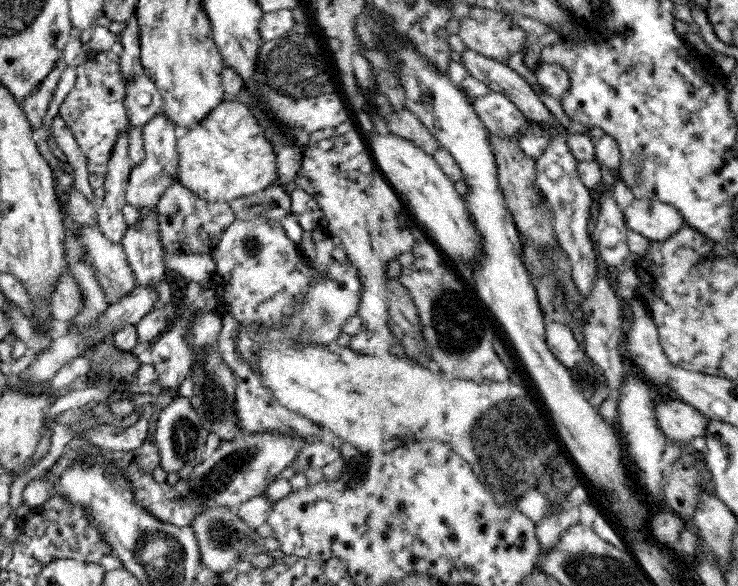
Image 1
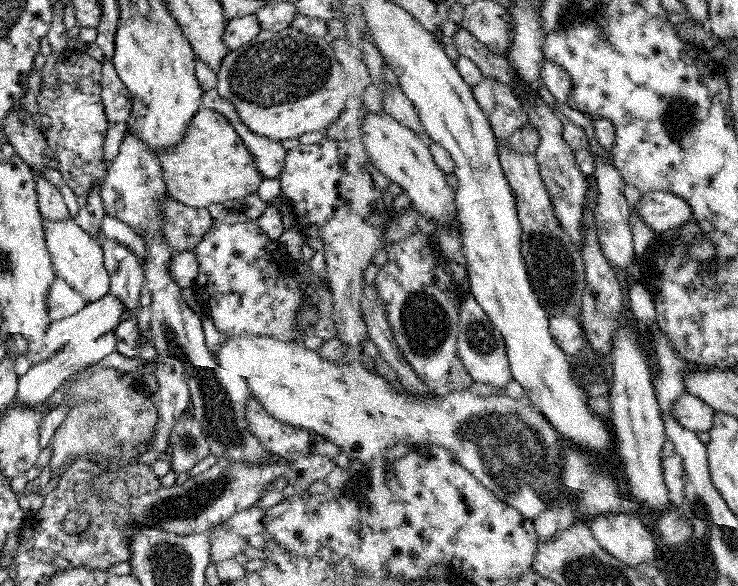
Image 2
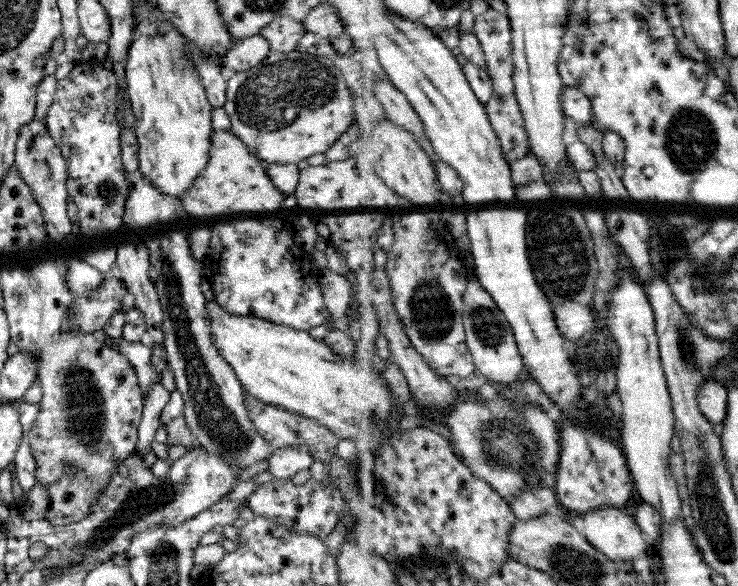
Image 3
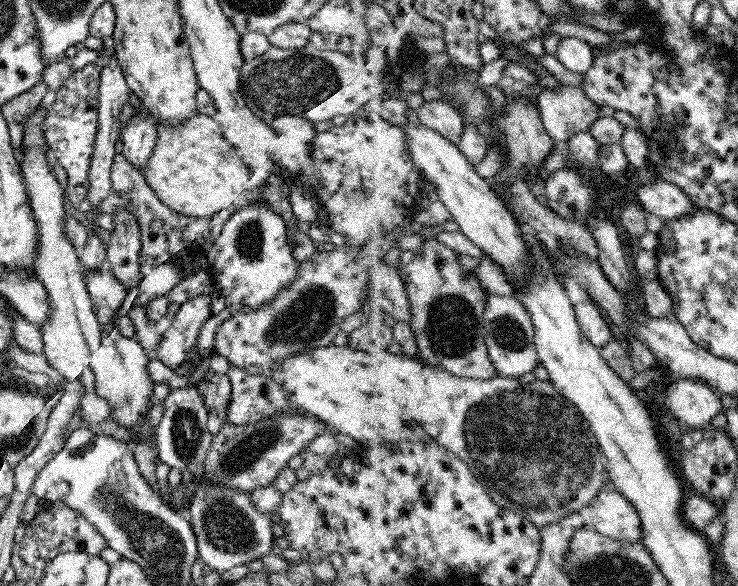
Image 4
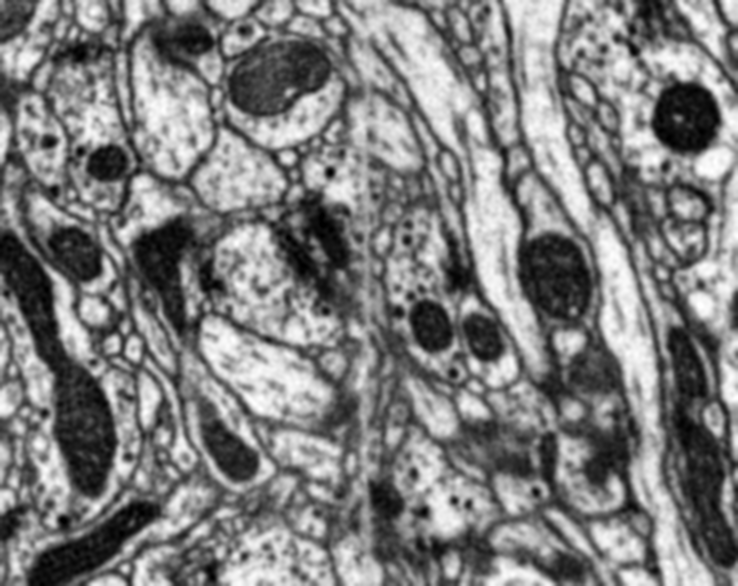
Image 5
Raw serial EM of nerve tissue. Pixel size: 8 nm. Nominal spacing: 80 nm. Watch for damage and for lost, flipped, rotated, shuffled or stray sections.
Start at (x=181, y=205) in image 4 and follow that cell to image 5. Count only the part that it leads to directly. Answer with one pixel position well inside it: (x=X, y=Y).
(x=235, y=176)

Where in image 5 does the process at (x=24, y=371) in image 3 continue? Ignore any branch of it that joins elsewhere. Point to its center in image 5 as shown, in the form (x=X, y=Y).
(x=3, y=404)

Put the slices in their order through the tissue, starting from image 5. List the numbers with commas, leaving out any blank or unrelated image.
5, 3, 2, 1, 4

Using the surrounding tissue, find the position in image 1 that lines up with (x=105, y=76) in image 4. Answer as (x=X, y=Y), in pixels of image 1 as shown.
(x=126, y=59)

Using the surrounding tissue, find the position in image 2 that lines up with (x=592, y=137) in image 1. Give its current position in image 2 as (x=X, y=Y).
(x=593, y=128)

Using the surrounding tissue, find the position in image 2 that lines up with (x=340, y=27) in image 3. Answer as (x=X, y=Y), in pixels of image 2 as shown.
(x=328, y=8)

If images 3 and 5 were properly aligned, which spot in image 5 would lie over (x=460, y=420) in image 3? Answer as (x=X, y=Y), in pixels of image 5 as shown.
(x=461, y=429)

